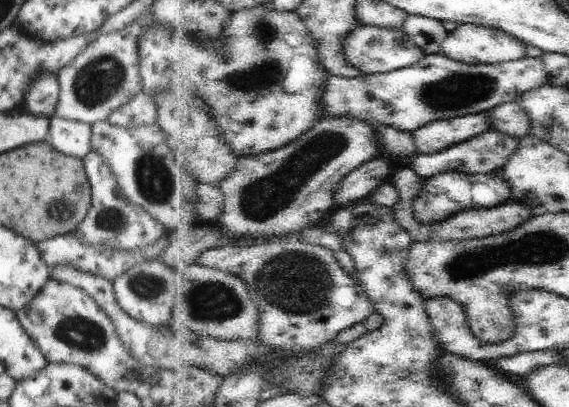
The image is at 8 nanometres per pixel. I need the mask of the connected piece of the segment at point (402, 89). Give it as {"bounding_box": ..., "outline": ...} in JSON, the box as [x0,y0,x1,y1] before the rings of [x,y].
{"bounding_box":[322,53,551,134],"outline":[[[439,53],[438,55],[428,55],[418,65],[399,69],[392,73],[377,73],[360,77],[332,75],[327,79],[329,85],[323,98],[325,114],[322,119],[351,115],[368,121],[370,124],[389,125],[414,134],[433,121],[488,113],[499,105],[510,103],[512,100],[518,101],[520,96],[530,90],[543,88],[549,84],[551,79],[549,72],[546,71],[546,66],[542,57],[525,57],[518,61],[507,61],[498,65],[470,65]]]}

